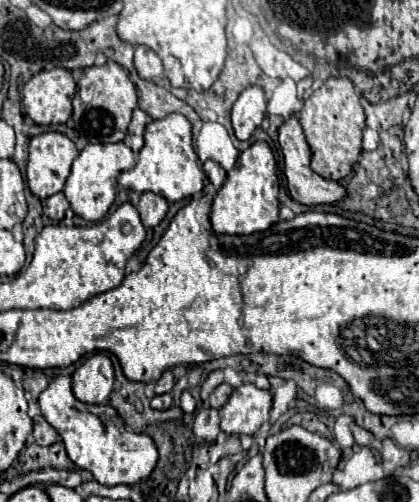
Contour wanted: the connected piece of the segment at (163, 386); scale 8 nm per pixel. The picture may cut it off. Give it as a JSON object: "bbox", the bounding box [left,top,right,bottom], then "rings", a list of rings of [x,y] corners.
{"bbox":[155,370,175,394],"rings":[[[165,370],[163,376],[157,380],[157,386],[155,386],[155,394],[163,394],[163,392],[171,392],[171,388],[175,386],[175,376],[173,376],[173,370]]]}

